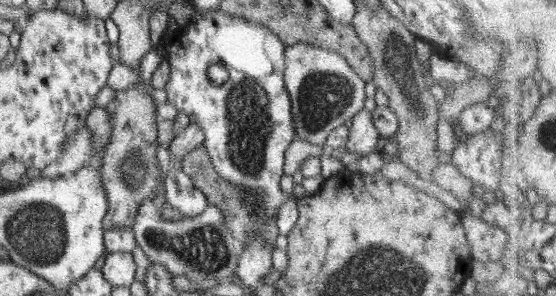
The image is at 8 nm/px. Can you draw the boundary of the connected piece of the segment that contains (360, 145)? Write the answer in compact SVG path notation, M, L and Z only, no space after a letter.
M364 108L352 117L349 132L348 143L345 145L348 152L362 156L374 152L380 135L374 127L371 112Z

